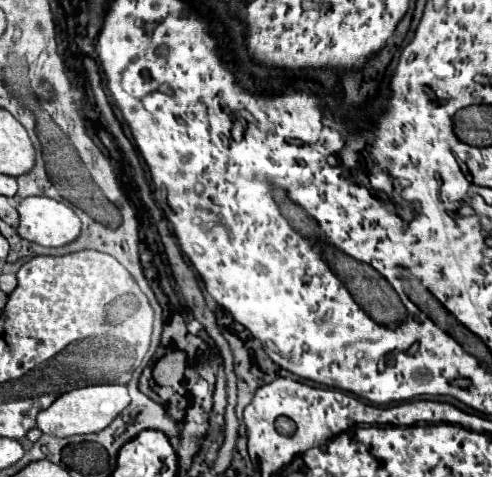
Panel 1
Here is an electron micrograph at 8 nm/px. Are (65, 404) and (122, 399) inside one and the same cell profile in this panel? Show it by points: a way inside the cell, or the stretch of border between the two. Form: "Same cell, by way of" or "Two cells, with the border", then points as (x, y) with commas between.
Same cell, by way of (94, 399)

